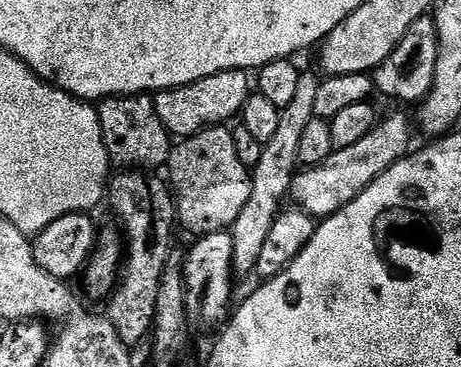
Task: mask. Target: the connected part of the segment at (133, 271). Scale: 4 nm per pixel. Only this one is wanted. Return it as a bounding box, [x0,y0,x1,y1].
[107,168,179,347]

